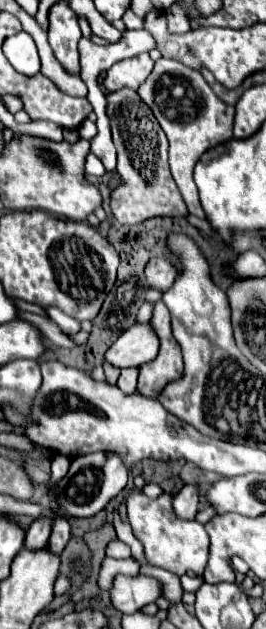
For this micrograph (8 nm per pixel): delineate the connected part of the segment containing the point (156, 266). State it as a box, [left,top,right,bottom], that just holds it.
[146,257,178,291]

